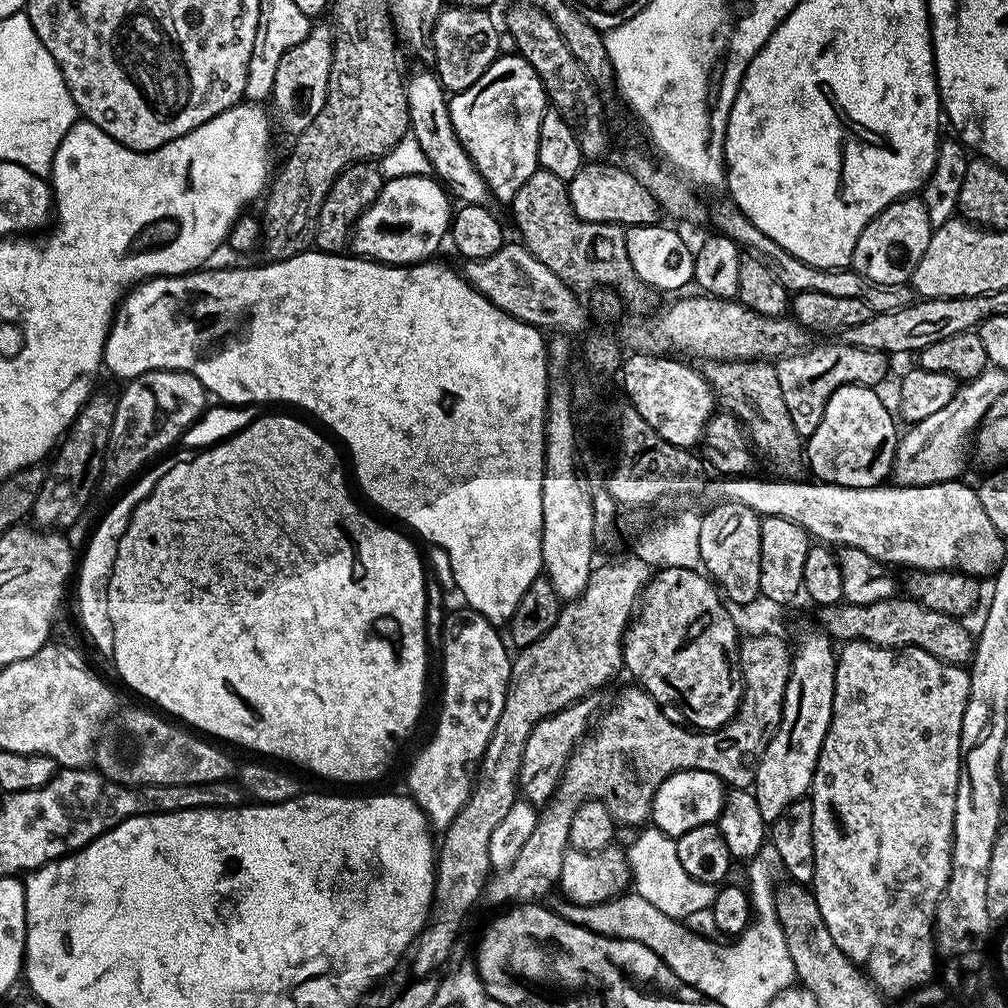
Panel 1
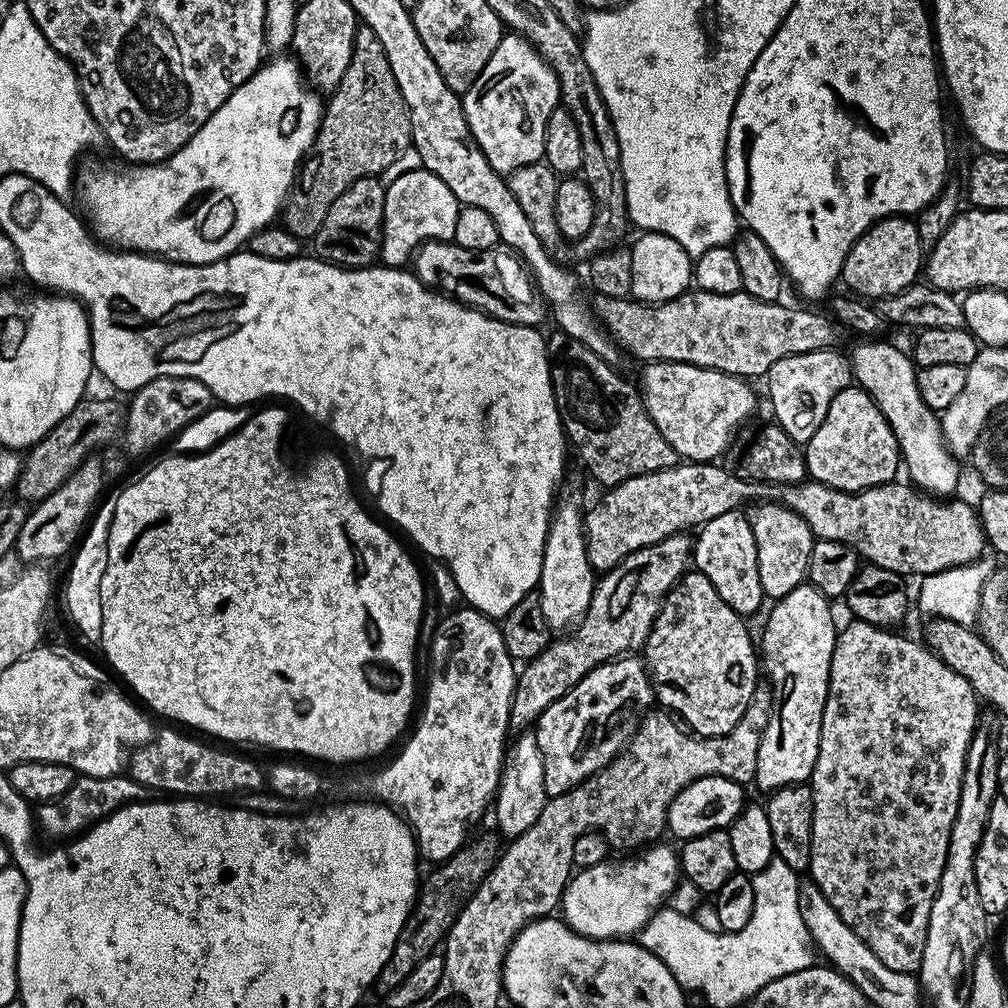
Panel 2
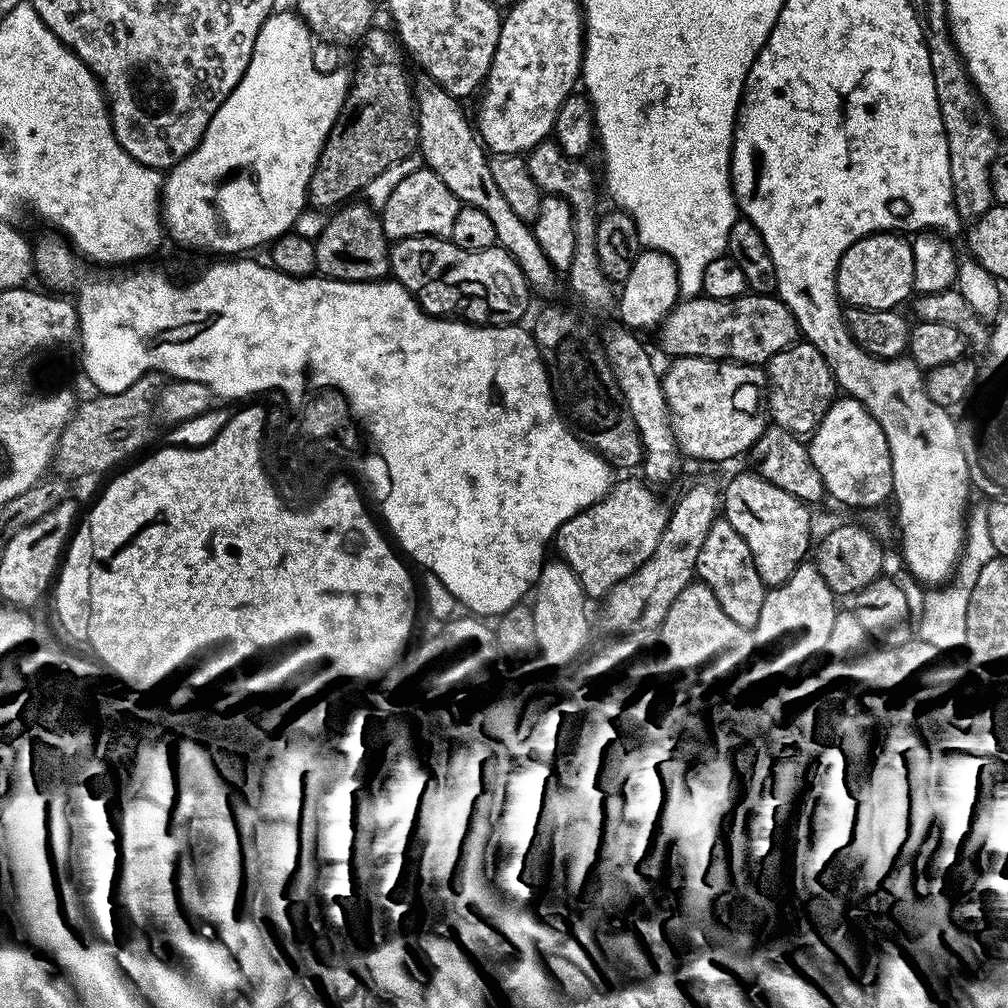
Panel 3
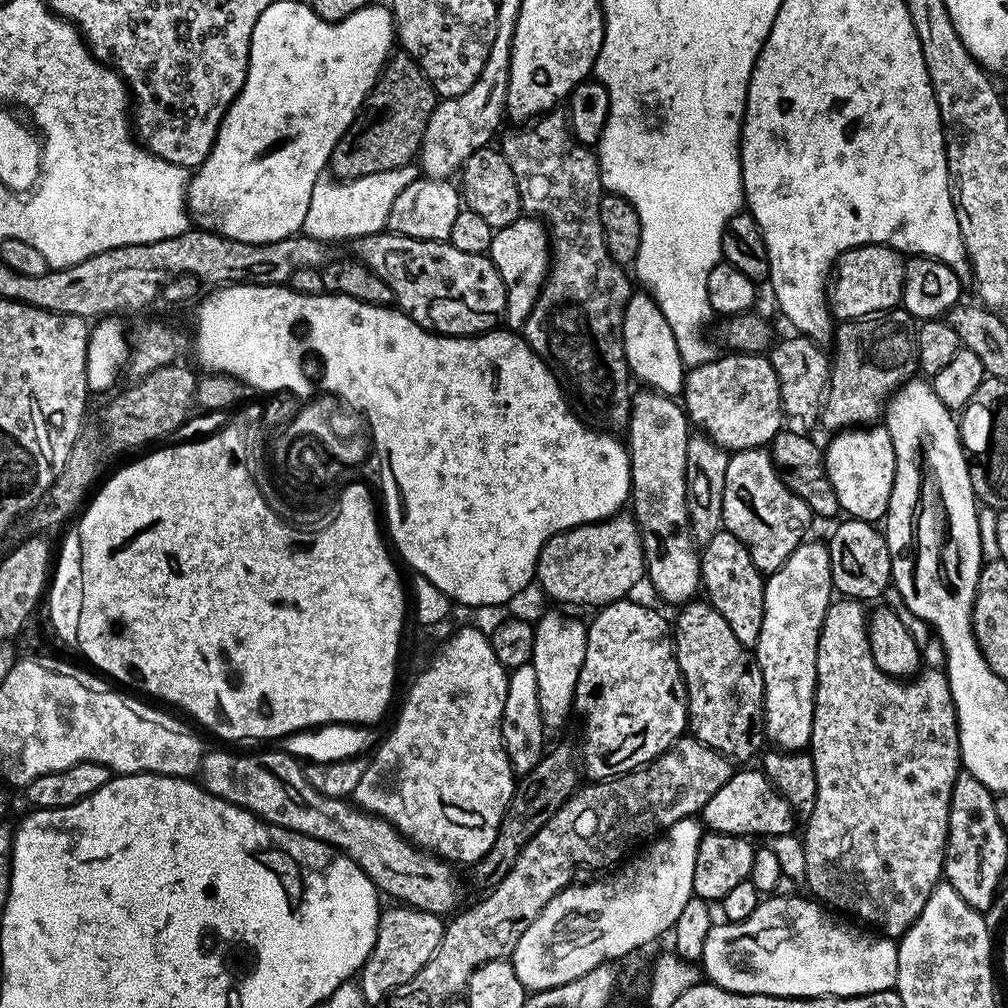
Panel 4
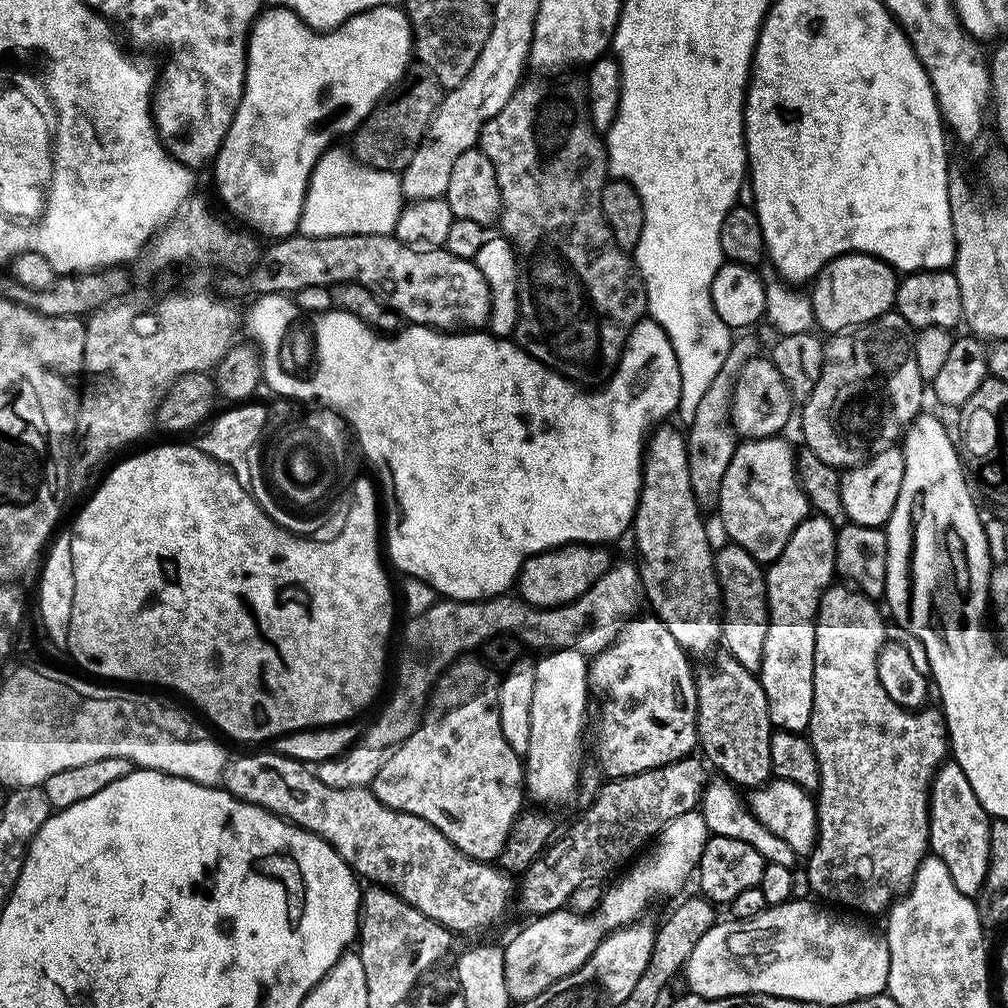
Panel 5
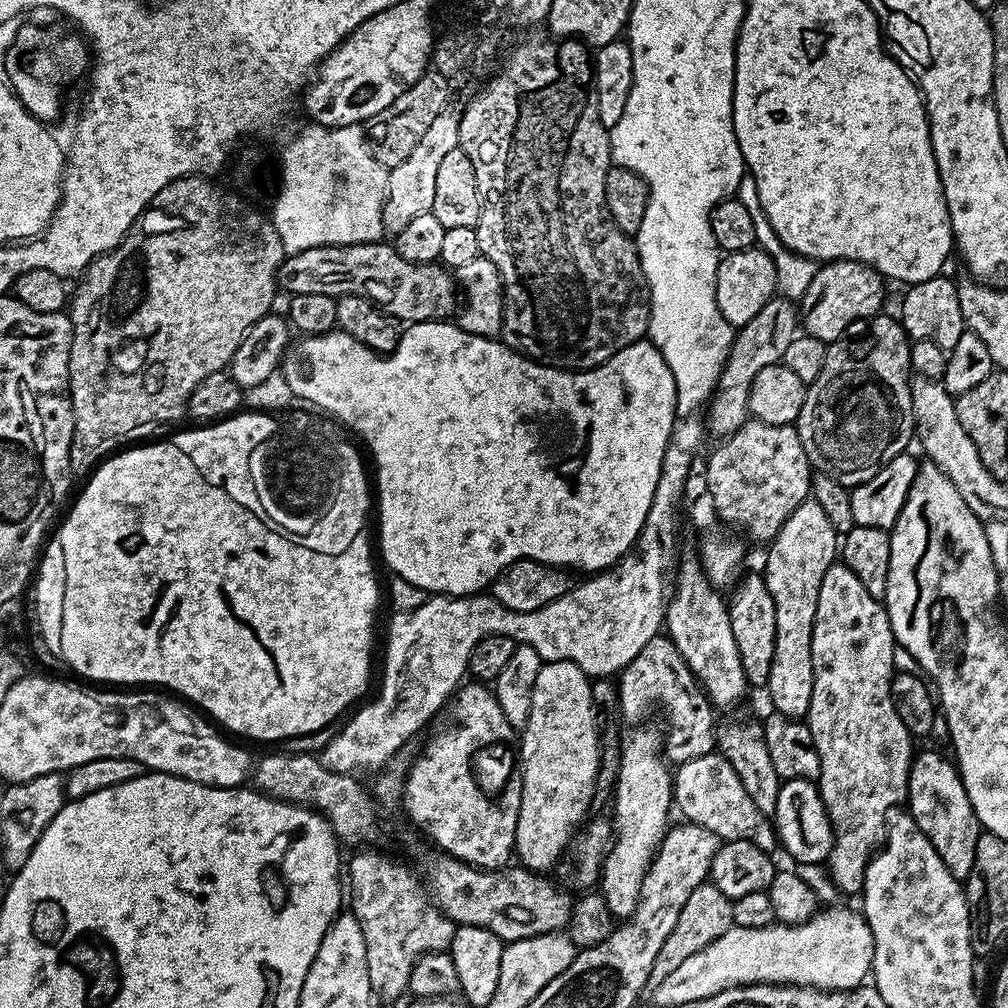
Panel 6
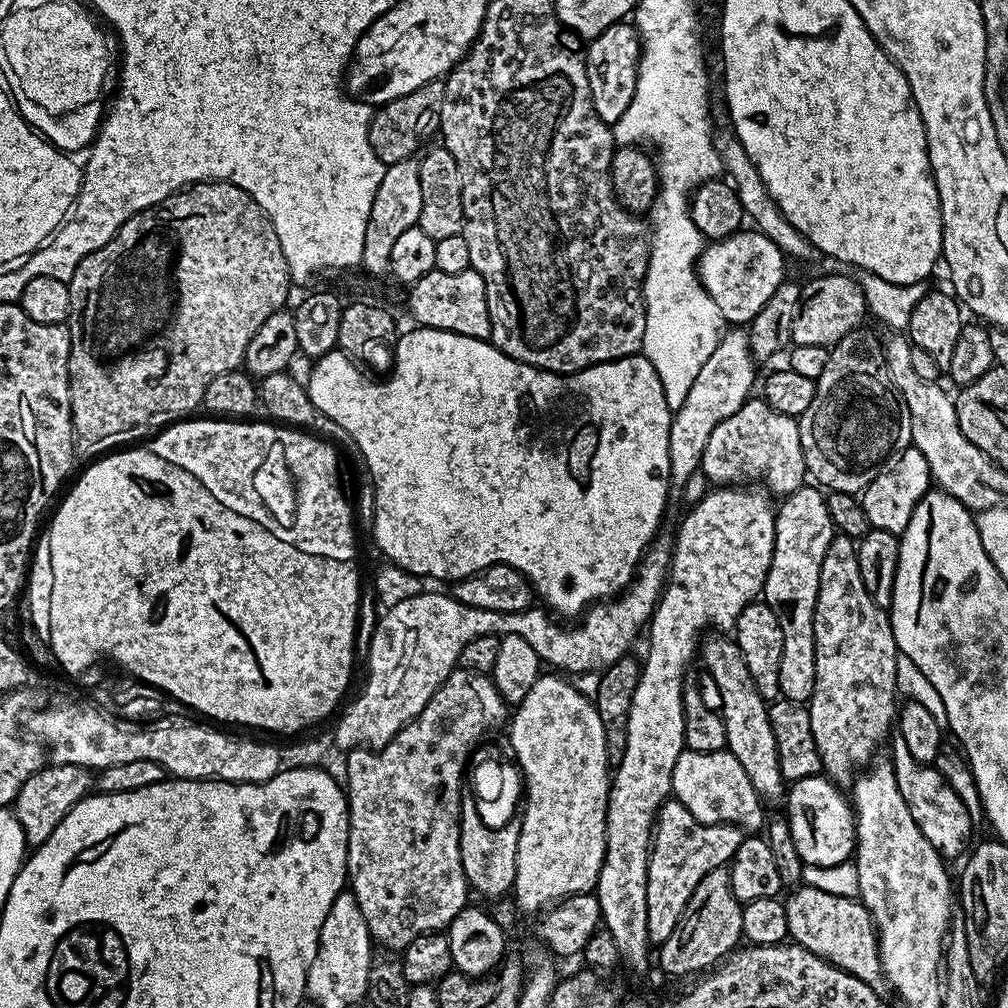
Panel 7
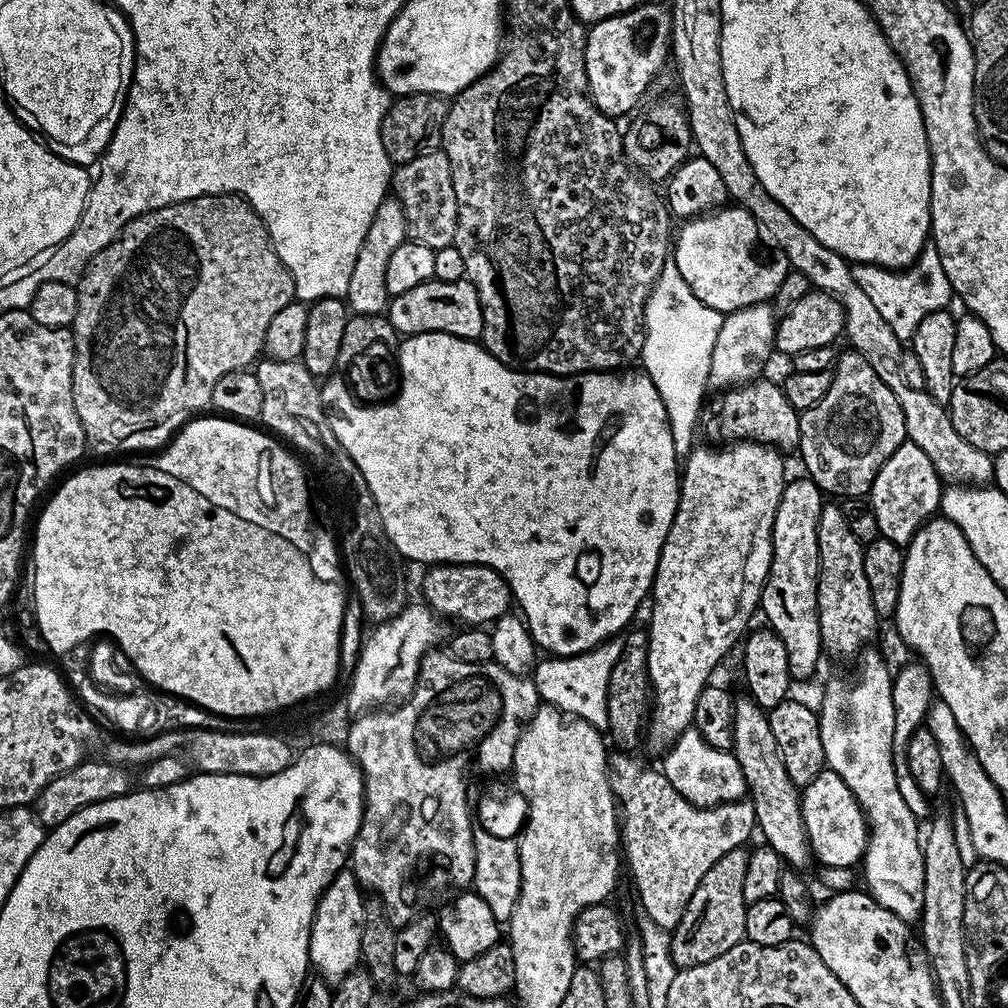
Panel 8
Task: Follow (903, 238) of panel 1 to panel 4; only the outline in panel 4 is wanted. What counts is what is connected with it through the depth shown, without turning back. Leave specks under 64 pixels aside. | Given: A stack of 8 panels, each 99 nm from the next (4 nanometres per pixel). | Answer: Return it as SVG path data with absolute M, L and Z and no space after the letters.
M863 244L843 252L834 265L834 275L828 281L826 295L828 310L837 321L863 320L875 317L881 312L889 311L901 303L904 295L904 261L905 257L895 248L887 248L884 244Z

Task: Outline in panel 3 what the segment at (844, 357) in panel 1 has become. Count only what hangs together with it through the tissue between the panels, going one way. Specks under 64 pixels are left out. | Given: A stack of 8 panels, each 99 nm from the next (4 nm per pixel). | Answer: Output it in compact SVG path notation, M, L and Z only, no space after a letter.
M797 342L791 348L774 354L774 358L768 360L766 371L771 423L777 428L785 428L797 434L815 432L838 392L836 379L832 377L826 358L822 358L822 354L818 354L812 344Z

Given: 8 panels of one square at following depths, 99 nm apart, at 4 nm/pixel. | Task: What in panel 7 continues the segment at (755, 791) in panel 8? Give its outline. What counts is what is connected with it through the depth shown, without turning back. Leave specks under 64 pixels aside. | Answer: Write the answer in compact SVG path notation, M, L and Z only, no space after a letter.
M712 634L699 645L698 656L701 661L704 659L704 668L720 695L718 711L726 726L727 751L742 762L742 770L746 770L746 778L750 778L761 800L771 802L779 796L781 799L786 792L786 781L778 766L774 730L770 730L768 721L768 704L762 694L758 694L758 686L754 686L754 678L750 678L746 662L742 662L742 650L738 650L735 639L724 634Z

